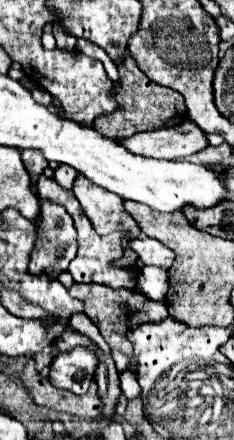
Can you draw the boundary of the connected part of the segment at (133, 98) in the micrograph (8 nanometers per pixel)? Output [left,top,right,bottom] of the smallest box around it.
[95,56,187,140]

